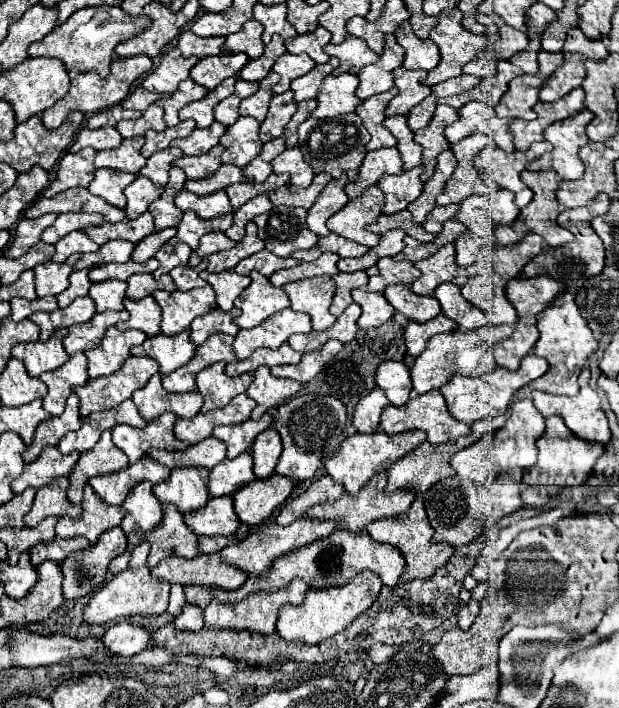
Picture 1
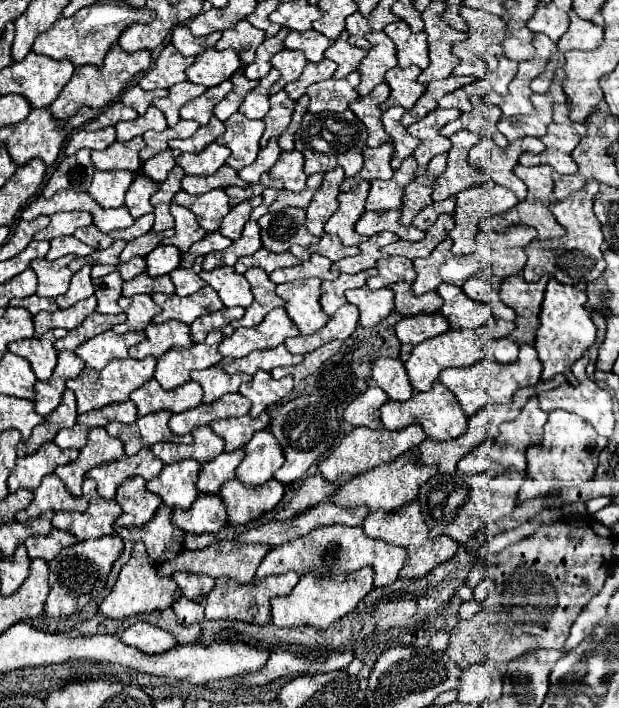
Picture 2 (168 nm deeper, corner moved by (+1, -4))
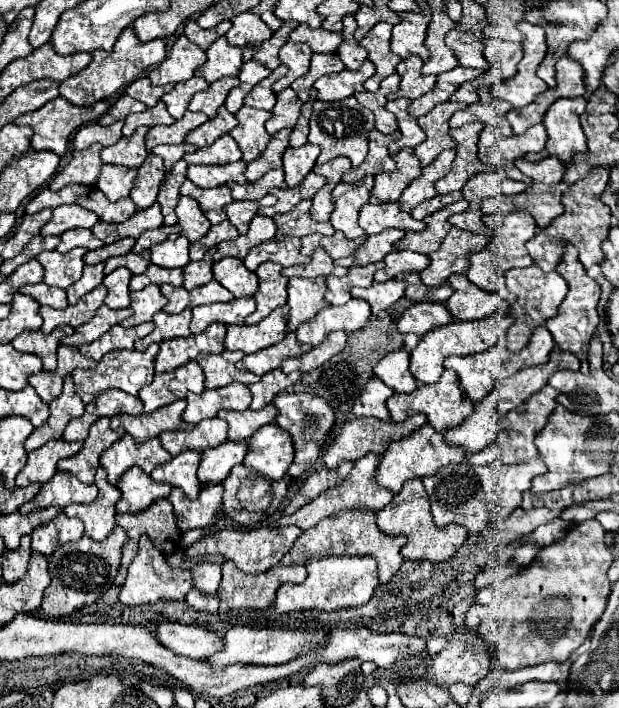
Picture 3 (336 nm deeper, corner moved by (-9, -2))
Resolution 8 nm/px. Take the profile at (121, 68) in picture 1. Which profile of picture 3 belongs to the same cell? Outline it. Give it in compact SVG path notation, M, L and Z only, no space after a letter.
M126 28L120 38L116 40L112 52L104 52L104 50L96 50L92 52L92 62L80 70L78 74L74 74L72 78L64 80L60 84L60 96L66 98L68 102L72 102L74 106L92 106L98 100L110 98L114 96L120 88L126 88L128 84L132 84L134 80L140 78L140 74L150 68L150 66L158 66L162 60L166 58L166 48L162 40L150 40L146 44L142 44L132 28Z

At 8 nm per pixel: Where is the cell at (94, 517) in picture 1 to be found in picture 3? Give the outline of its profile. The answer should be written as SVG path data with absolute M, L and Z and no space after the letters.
M96 470L96 486L98 486L98 498L92 504L68 504L64 508L66 516L76 516L84 522L86 534L94 540L104 540L112 528L116 526L116 504L120 500L120 490L116 486L110 486L106 480L106 470Z

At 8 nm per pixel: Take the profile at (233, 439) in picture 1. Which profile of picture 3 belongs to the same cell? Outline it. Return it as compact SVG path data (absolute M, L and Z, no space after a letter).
M268 404L262 410L254 412L254 410L244 410L244 412L236 412L236 410L220 410L218 416L222 420L228 422L228 440L232 442L242 442L242 440L250 440L252 434L256 430L260 430L266 424L272 424L276 420L276 406Z

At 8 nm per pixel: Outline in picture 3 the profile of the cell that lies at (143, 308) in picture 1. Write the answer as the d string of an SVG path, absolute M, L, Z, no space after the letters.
M156 284L146 286L140 292L132 292L130 298L132 298L130 308L134 310L134 316L130 316L128 320L122 322L124 328L132 328L132 326L138 326L138 324L150 322L152 316L156 312L160 312L162 306L168 304L168 300L162 296L162 292L160 292L160 288Z

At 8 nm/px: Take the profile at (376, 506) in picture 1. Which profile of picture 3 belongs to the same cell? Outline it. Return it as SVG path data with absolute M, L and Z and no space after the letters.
M426 424L420 430L416 430L414 434L406 436L404 440L394 442L386 450L386 454L380 458L380 464L376 468L374 478L376 478L378 486L382 486L386 490L392 490L394 494L398 494L400 488L402 488L402 484L406 480L410 480L410 478L424 478L428 474L436 474L444 466L462 462L462 458L464 458L464 450L462 448L448 446L444 442L444 432L436 432L430 424Z

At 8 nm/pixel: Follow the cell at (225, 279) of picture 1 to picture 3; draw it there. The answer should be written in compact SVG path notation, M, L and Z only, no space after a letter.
M224 258L212 266L214 278L228 288L236 298L242 296L254 296L258 286L258 276L250 270L246 270L244 262L238 258Z

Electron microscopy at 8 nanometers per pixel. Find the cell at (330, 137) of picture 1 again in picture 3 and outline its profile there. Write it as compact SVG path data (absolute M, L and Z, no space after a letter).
M350 96L342 102L314 102L314 112L310 116L310 134L308 142L320 146L320 156L316 160L316 166L322 166L324 162L336 158L336 156L346 156L352 160L352 168L360 166L366 156L368 156L368 132L374 128L374 114L360 106L360 102Z

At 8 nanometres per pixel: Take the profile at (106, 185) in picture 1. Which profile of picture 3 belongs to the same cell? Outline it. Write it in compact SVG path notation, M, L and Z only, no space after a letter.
M104 164L102 172L96 180L96 186L106 194L106 198L110 202L118 202L118 198L124 198L130 194L136 174L138 174L136 168Z

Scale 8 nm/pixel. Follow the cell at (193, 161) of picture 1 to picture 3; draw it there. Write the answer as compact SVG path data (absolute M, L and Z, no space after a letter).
M230 134L220 136L214 144L200 148L192 154L184 154L188 164L230 164L242 158L242 152Z

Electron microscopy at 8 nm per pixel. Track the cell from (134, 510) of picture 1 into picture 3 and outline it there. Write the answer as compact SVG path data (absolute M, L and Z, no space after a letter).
M130 468L122 474L118 484L122 498L116 504L116 512L124 514L138 514L146 510L150 504L154 504L160 498L168 498L172 488L168 484L154 482L144 470Z

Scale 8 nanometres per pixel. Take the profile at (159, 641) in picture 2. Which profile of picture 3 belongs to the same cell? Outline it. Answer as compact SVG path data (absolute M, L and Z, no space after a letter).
M170 620L158 622L154 636L162 646L172 650L174 654L188 656L194 660L208 658L222 646L220 636L216 636L214 632L208 632L202 626L188 626Z

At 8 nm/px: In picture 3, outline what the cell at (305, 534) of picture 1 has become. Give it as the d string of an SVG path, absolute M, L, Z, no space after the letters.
M368 454L368 456L360 458L360 460L356 460L350 476L340 486L336 486L332 490L326 490L324 494L320 494L318 498L314 498L310 504L306 504L300 510L296 510L292 516L284 516L278 522L270 524L270 528L276 528L276 526L298 526L300 530L310 530L320 520L336 514L336 512L342 512L342 510L368 510L368 512L378 512L380 508L384 508L394 498L394 494L390 490L380 488L374 482L374 470L378 466L378 460L380 460L380 456L376 456L376 454Z

